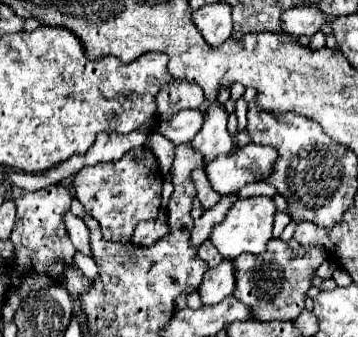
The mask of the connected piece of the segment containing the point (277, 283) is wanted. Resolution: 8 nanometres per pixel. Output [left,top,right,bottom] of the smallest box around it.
[234,239,328,321]

